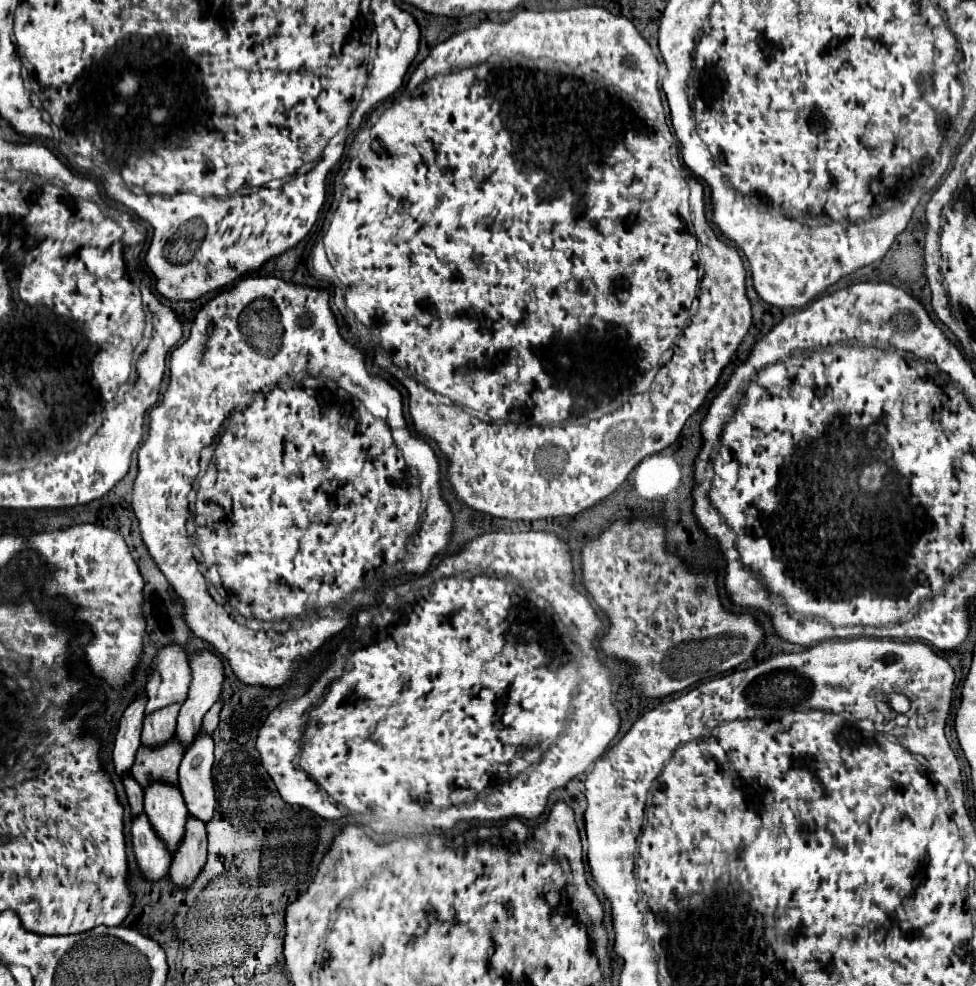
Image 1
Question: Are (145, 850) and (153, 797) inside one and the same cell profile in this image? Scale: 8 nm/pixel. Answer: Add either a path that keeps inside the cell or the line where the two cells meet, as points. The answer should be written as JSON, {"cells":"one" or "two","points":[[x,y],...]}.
{"cells":"two","points":[[143,811],[151,820],[152,826],[155,826],[156,832],[167,841],[168,848],[173,853]]}

